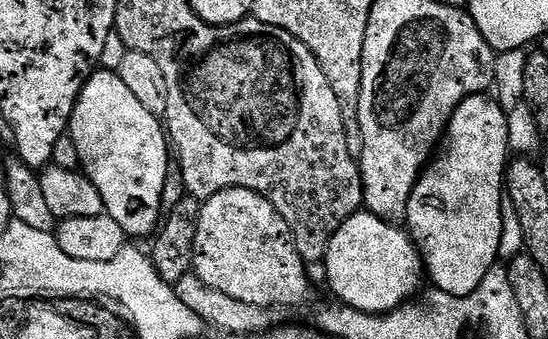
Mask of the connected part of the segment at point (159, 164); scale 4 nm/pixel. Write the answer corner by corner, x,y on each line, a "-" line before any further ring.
97,69
76,101
70,136
78,148
79,169
98,188
104,213
122,224
125,235
144,238
161,225
160,201
168,182
170,143
165,127
122,84
119,73

